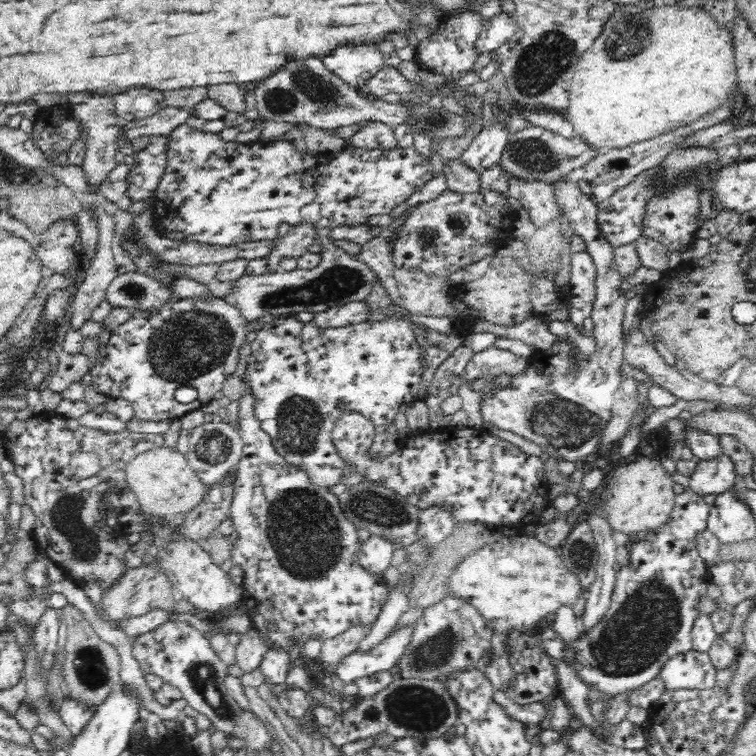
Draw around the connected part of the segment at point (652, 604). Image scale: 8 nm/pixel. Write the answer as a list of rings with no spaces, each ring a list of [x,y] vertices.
[[[687,485],[683,492],[674,497],[675,507],[668,523],[644,536],[636,535],[622,540],[623,566],[615,576],[610,606],[596,620],[596,624],[592,624],[572,641],[561,636],[549,623],[537,630],[541,647],[552,661],[571,666],[578,676],[577,680],[590,686],[593,693],[602,693],[604,697],[611,698],[628,694],[655,679],[666,660],[693,650],[691,630],[694,618],[706,607],[705,592],[712,585],[709,565],[697,551],[694,534],[707,528],[711,505],[704,501],[702,494]]]

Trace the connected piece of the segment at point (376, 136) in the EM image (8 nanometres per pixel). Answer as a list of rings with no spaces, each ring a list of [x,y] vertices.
[[[379,122],[363,124],[362,128],[349,138],[348,144],[370,150],[382,149],[386,152],[400,147],[393,127]]]

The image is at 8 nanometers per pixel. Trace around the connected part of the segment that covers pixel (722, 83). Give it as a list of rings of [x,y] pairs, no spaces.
[[[637,4],[623,5],[610,17],[604,32],[580,57],[569,86],[569,105],[562,114],[576,136],[594,152],[623,149],[678,127],[695,127],[727,115],[727,100],[736,82],[732,37],[719,11],[658,6],[642,10]]]

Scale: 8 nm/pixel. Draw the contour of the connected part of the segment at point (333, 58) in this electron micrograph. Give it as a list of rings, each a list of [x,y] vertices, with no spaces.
[[[376,45],[336,49],[322,59],[326,70],[349,85],[362,84],[365,80],[376,76],[390,62]]]

